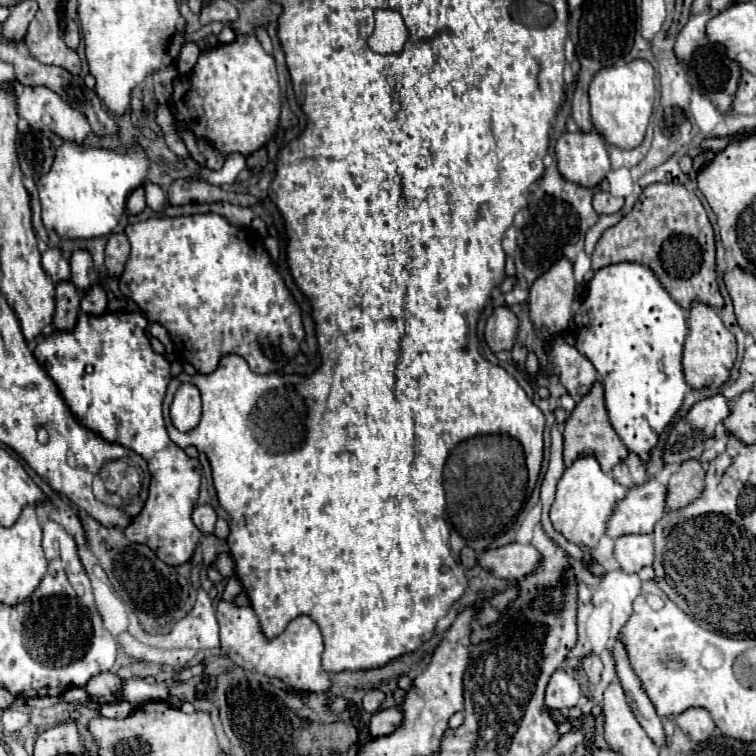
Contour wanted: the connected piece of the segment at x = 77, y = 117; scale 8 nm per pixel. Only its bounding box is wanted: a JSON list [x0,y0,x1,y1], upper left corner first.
[16,86,92,144]

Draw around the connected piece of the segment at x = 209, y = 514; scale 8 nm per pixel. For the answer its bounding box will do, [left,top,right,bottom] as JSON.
[192,504,216,534]

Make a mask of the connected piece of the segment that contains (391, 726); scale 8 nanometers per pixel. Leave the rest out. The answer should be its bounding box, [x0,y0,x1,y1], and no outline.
[370,708,402,736]

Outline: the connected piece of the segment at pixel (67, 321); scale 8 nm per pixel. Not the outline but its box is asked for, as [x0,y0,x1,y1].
[54,282,80,330]

